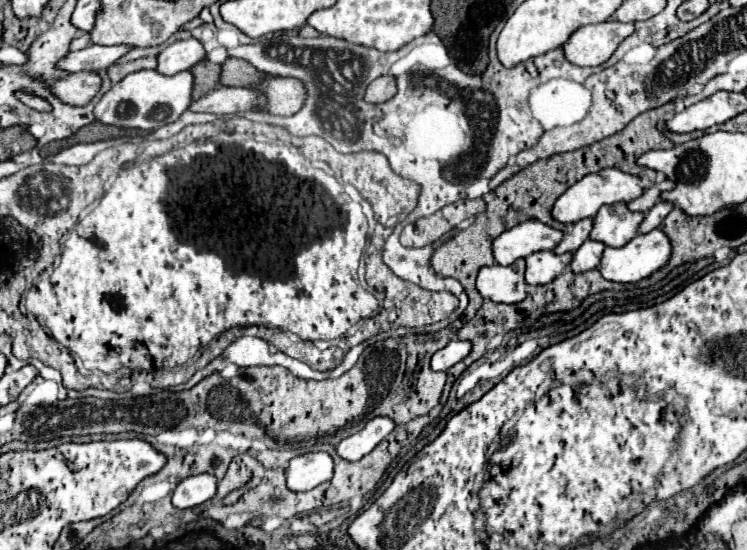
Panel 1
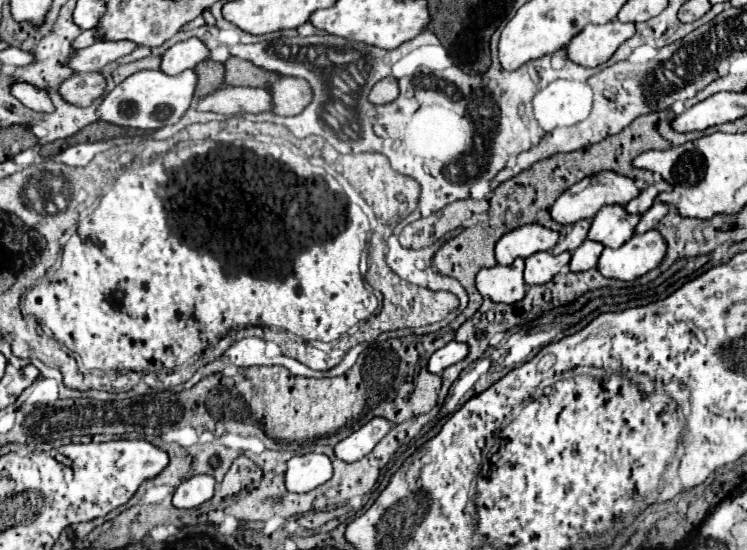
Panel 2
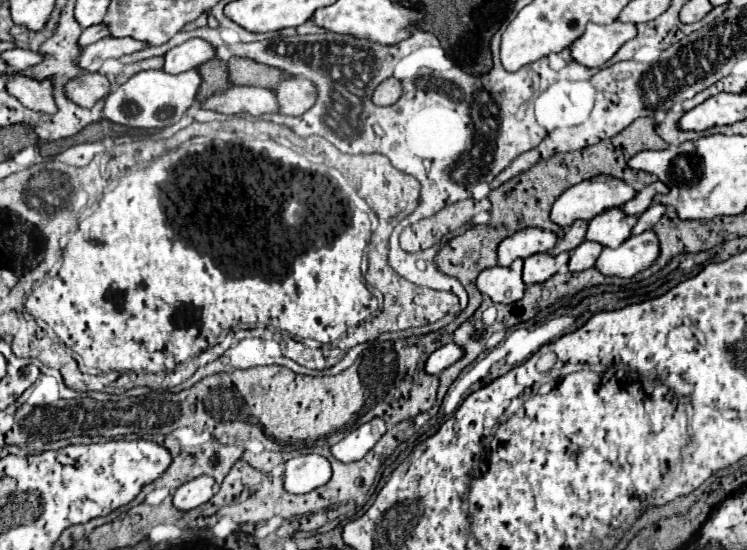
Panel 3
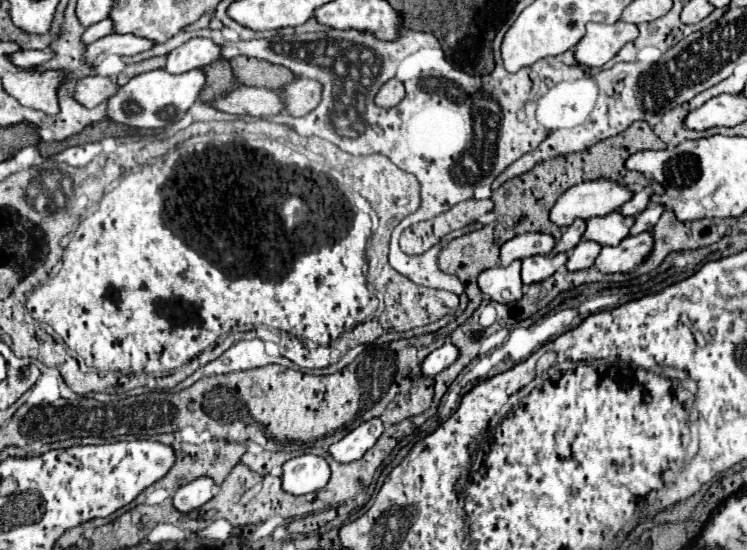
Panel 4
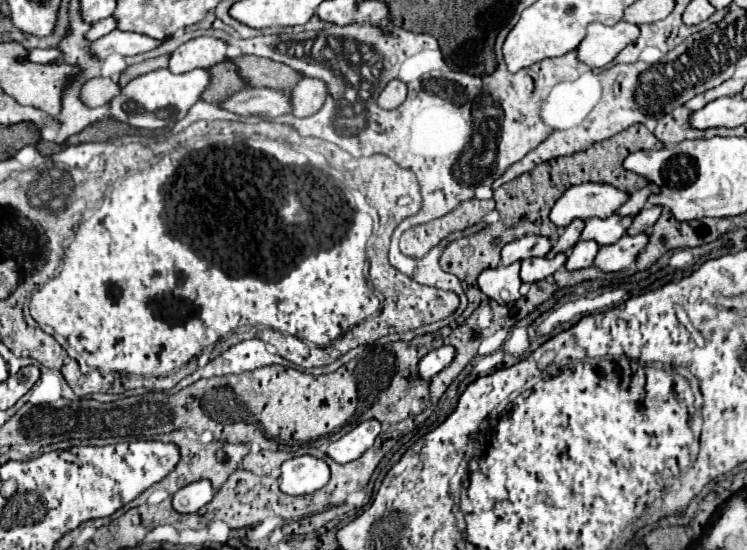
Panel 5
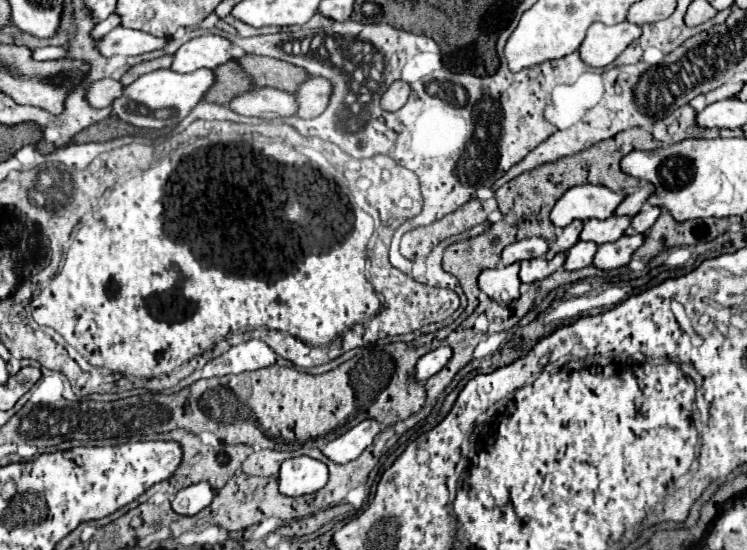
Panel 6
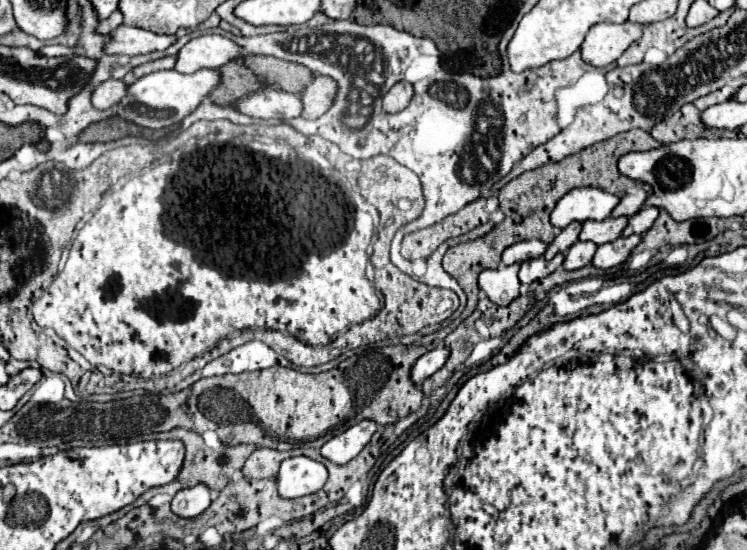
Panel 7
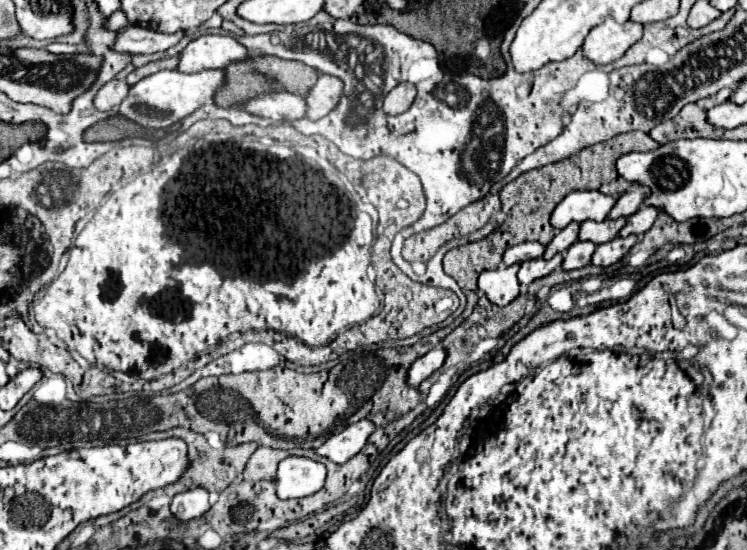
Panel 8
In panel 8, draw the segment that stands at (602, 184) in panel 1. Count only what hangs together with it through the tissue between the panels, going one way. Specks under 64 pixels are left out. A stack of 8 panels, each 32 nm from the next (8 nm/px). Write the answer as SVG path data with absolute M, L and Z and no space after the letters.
M582 190L570 192L552 212L550 224L554 228L564 228L570 222L584 222L584 220L604 220L612 210L616 198L600 194L596 190Z

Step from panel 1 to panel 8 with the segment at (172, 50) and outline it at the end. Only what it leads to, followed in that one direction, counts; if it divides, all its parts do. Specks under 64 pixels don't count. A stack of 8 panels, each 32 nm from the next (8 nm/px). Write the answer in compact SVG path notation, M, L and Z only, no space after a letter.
M206 34L192 40L180 54L180 72L200 72L210 68L226 68L232 62L248 58L248 50L232 36Z

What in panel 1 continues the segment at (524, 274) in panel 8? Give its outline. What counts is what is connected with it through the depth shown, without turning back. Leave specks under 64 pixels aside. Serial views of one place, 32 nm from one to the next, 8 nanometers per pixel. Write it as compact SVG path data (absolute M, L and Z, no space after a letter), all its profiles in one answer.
M534 252L526 258L526 282L528 284L548 284L552 282L572 260L572 254L554 252Z

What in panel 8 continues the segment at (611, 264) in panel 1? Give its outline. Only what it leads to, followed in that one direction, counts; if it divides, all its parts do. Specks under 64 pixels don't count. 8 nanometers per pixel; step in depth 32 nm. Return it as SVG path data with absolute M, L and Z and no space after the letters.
M618 236L616 240L610 240L606 244L600 244L594 254L592 254L592 264L596 266L610 266L614 262L618 262L634 244L636 244L636 236Z

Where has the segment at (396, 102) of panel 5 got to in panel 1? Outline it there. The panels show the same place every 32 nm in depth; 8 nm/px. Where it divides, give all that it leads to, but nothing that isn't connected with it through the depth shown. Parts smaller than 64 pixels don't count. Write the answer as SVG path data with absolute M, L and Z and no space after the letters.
M390 74L374 80L366 90L366 102L372 104L380 104L384 100L390 100L392 96L396 96L396 78Z

